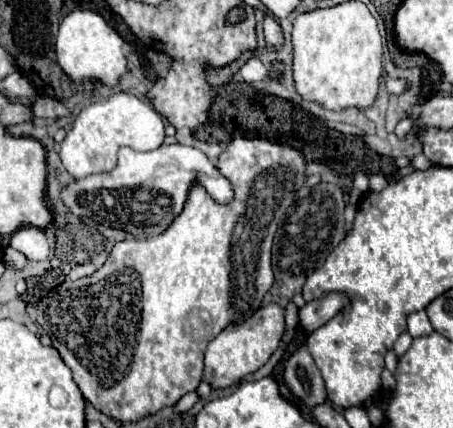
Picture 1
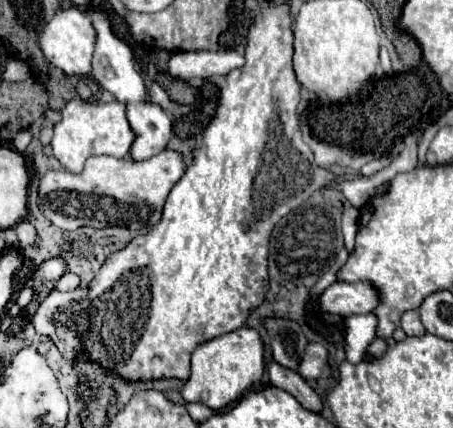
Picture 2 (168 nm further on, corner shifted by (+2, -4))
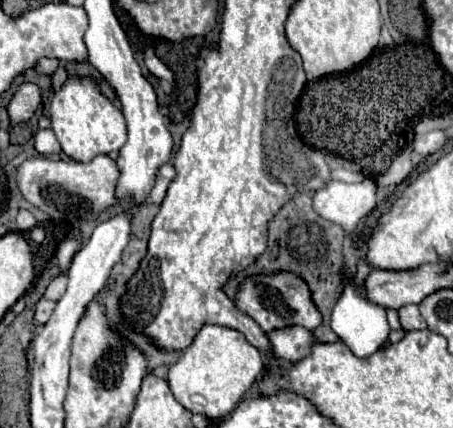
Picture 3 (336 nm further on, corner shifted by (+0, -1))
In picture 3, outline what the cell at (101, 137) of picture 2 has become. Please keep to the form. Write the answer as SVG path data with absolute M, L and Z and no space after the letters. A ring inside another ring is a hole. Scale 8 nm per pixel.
M69 78L50 105L51 126L61 150L75 162L91 162L99 154L121 150L127 142L127 124L123 112L107 100L91 78Z

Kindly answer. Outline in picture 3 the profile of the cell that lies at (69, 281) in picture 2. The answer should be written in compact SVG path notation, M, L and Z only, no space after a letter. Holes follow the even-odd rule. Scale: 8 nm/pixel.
M59 274L57 278L51 280L51 284L47 286L45 290L45 298L49 300L59 300L63 294L65 294L65 288L67 288L67 274Z

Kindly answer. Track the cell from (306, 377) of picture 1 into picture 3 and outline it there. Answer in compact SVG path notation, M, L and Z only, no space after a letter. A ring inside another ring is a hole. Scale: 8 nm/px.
M271 274L271 276L253 276L247 278L237 294L237 308L249 314L263 330L277 330L289 326L303 326L315 330L321 324L321 314L309 298L309 288L295 274Z

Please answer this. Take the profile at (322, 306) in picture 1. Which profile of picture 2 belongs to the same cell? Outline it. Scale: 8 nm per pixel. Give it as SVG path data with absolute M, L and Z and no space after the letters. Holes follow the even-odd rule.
M335 281L321 295L321 307L333 315L359 315L369 313L379 305L379 291L369 281L345 283Z

